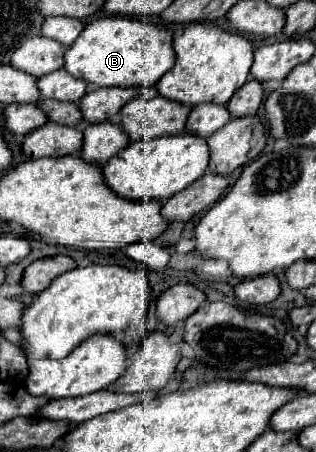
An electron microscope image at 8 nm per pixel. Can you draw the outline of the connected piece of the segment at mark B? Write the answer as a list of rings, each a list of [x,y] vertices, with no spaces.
[[[102,16],[86,24],[64,58],[64,68],[74,78],[90,82],[92,88],[154,86],[174,64],[172,30],[148,18]]]

